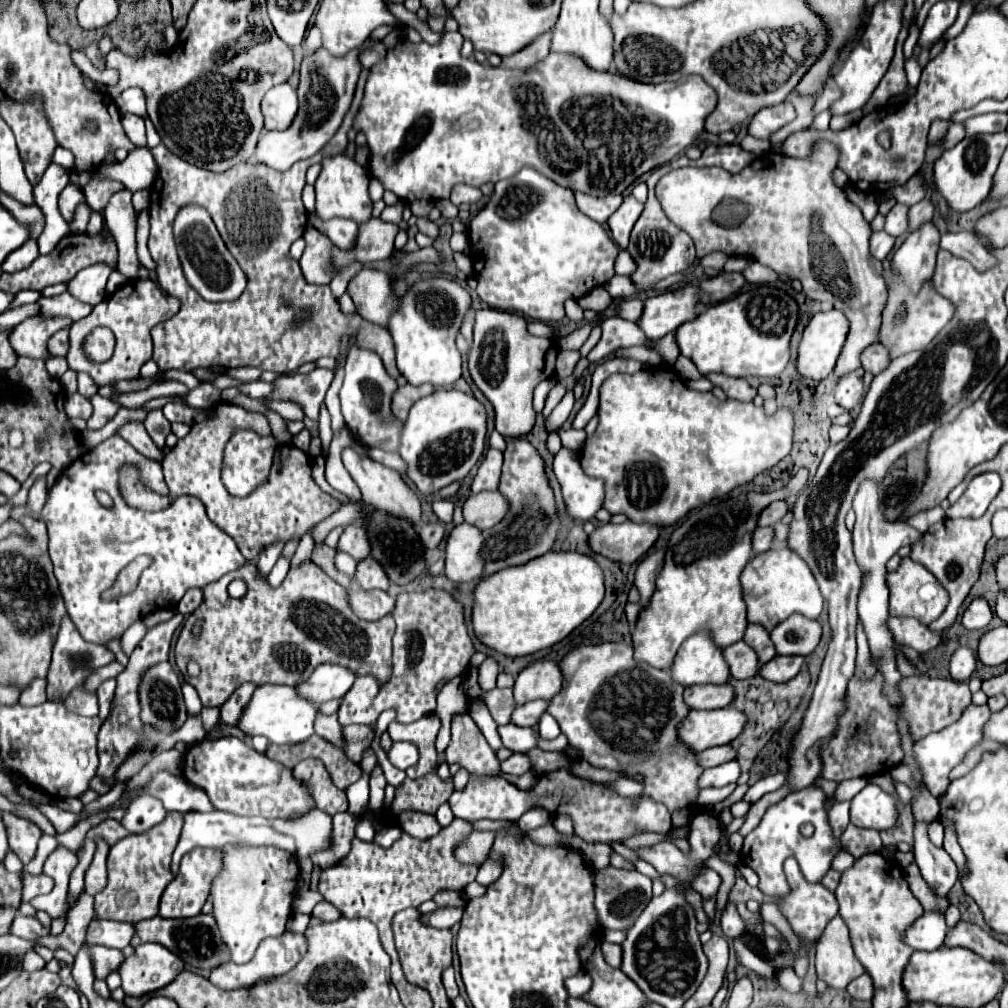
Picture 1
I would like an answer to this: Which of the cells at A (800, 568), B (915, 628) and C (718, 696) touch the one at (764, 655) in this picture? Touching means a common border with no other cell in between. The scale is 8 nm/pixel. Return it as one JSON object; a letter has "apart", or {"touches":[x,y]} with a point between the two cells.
{"A":{"touches":[760,626]},"B":"apart","C":"apart"}

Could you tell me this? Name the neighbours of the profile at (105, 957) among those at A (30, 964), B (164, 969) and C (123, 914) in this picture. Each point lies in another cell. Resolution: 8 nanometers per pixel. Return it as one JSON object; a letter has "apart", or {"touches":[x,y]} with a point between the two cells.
{"A":"apart","B":{"touches":[120,964]},"C":"apart"}

